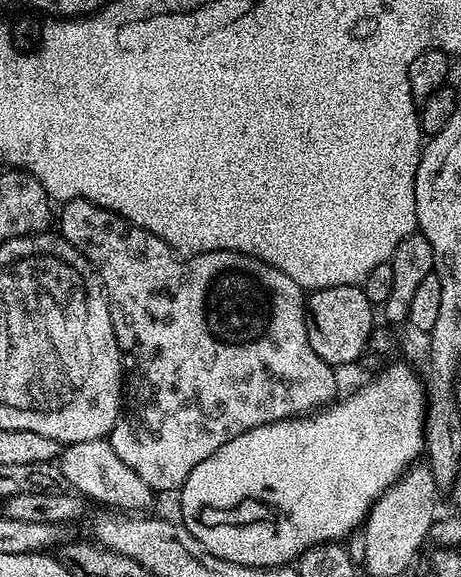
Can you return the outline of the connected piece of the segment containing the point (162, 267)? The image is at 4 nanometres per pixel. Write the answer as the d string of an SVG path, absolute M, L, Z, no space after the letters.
M82 198L63 203L61 210L64 211L58 214L58 220L60 216L58 233L65 242L71 244L73 250L82 252L92 263L112 311L112 327L116 333L116 342L126 355L126 409L116 425L112 427L110 441L114 452L118 452L118 457L129 468L134 468L134 472L138 472L138 476L146 480L146 484L153 492L179 491L184 481L188 479L189 472L198 464L202 464L202 460L218 452L218 448L222 448L222 444L226 444L234 436L250 428L280 422L284 418L307 415L331 403L337 397L337 371L324 362L322 356L314 352L314 348L310 348L305 291L301 290L298 284L294 284L294 280L290 280L286 272L275 270L261 258L251 258L248 254L238 253L237 250L215 250L209 254L194 254L182 260L181 255L168 247L158 236L151 234L149 230L134 226L114 211L96 206L92 202L85 202Z

